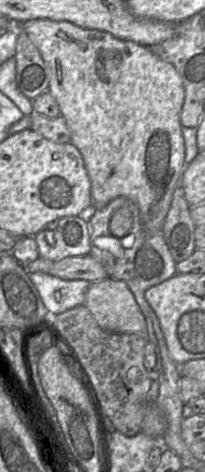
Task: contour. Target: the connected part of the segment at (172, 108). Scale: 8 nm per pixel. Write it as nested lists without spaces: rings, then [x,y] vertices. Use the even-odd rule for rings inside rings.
[[[32,19],[19,23],[19,29],[24,31],[38,49],[48,71],[48,91],[56,100],[60,115],[65,119],[70,132],[70,142],[79,150],[91,181],[92,205],[101,208],[119,196],[125,196],[134,202],[140,211],[141,220],[146,231],[158,233],[162,231],[165,218],[170,209],[176,188],[181,185],[185,163],[185,146],[180,124],[180,112],[184,102],[184,87],[176,68],[168,61],[156,55],[150,47],[133,41],[122,40],[108,32],[96,29],[86,29],[68,21],[52,21],[49,19]]]

